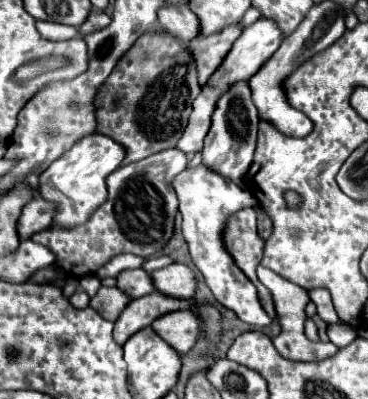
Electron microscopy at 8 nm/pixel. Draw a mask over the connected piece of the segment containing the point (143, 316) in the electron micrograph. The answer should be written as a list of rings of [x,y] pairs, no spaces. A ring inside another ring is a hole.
[[[151,292],[143,298],[131,300],[115,322],[113,338],[117,340],[117,344],[123,346],[127,342],[127,338],[131,338],[135,332],[151,326],[151,322],[155,318],[159,318],[161,314],[167,314],[173,310],[183,310],[183,308],[189,308],[189,300],[173,300],[159,292]]]

